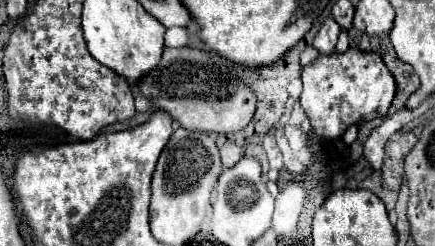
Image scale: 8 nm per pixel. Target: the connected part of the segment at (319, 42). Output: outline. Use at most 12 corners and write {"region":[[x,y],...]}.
{"region":[[332,16],[322,22],[312,46],[320,54],[332,54],[340,26]]}

